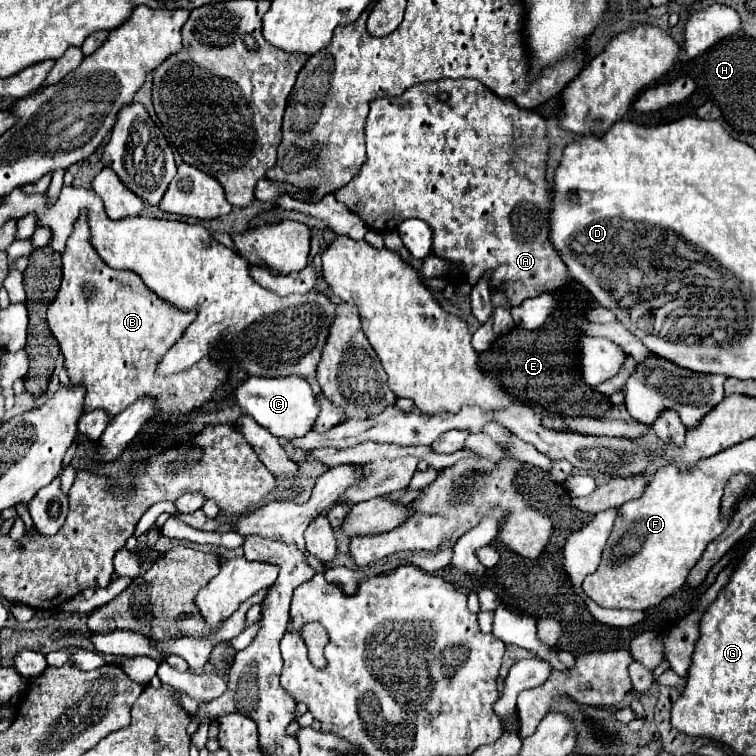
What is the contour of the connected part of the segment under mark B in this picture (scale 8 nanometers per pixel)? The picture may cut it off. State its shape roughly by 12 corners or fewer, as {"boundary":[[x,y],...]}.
{"boundary":[[82,212],[48,308],[84,412],[200,408],[230,362],[160,378],[194,320],[92,248]]}

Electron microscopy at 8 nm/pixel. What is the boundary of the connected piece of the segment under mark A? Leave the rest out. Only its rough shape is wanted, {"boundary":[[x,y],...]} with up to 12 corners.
{"boundary":[[478,80],[366,120],[334,196],[408,218],[512,306],[572,278],[548,242],[546,124]]}

